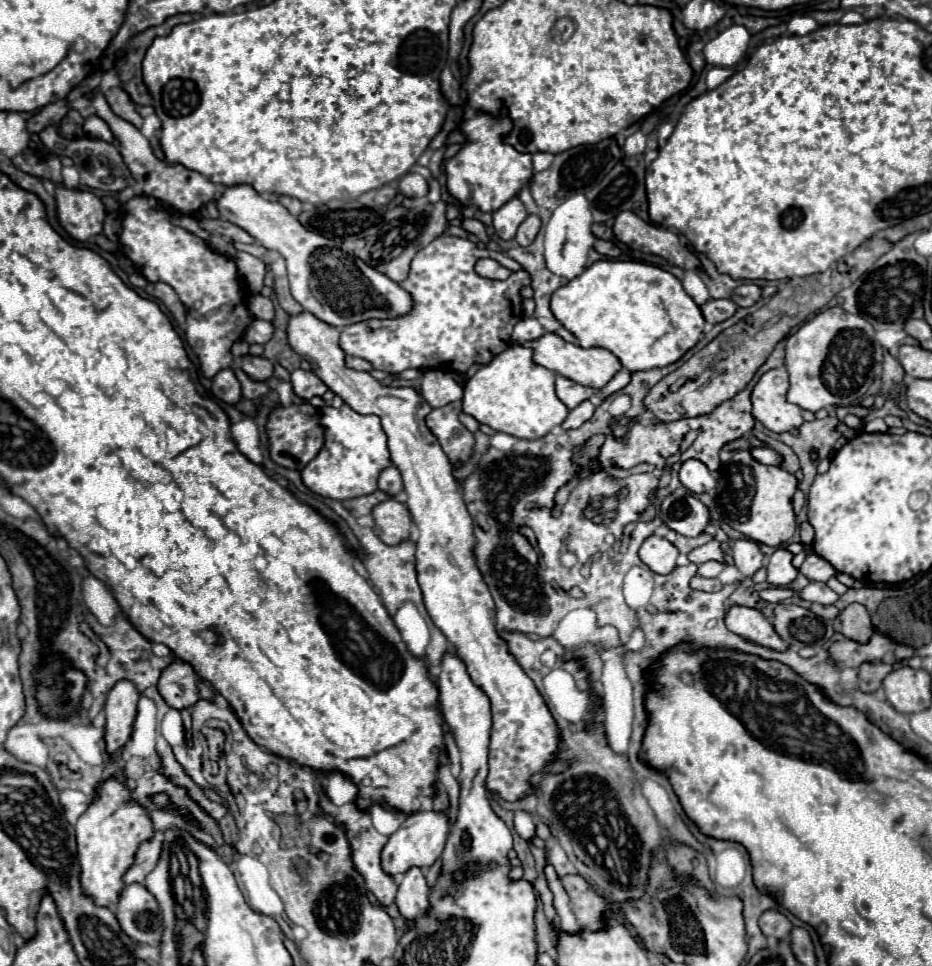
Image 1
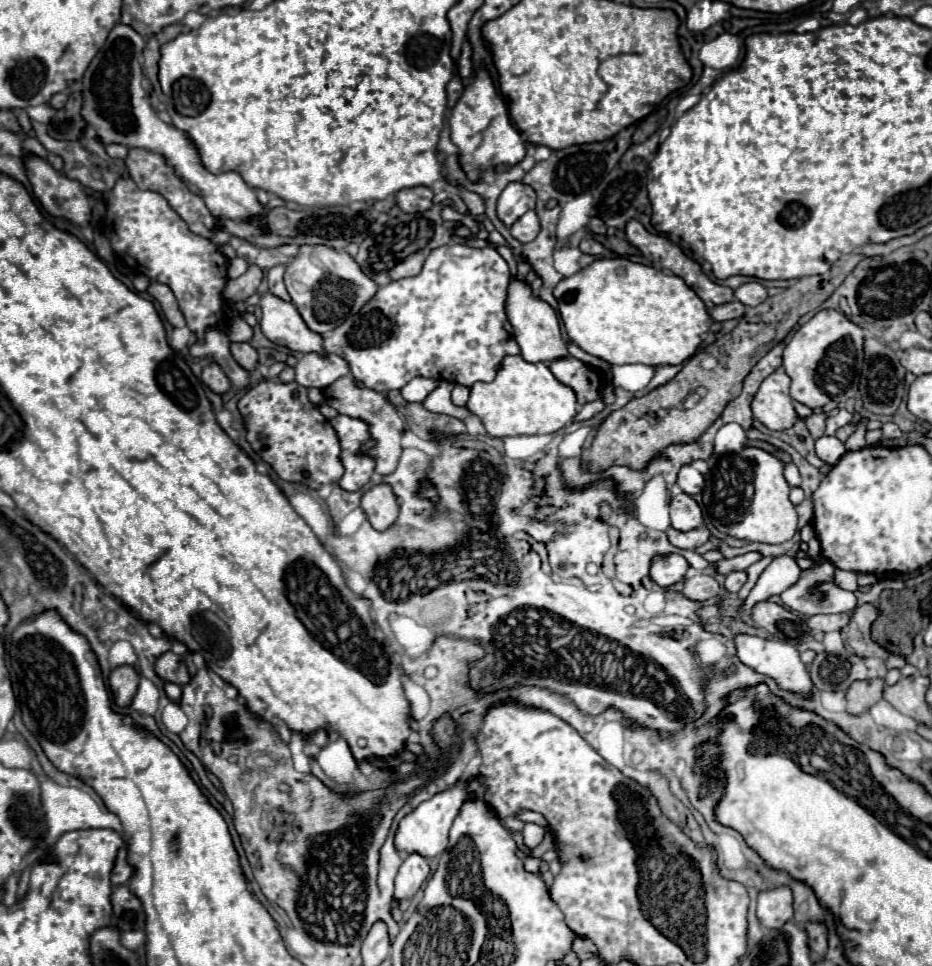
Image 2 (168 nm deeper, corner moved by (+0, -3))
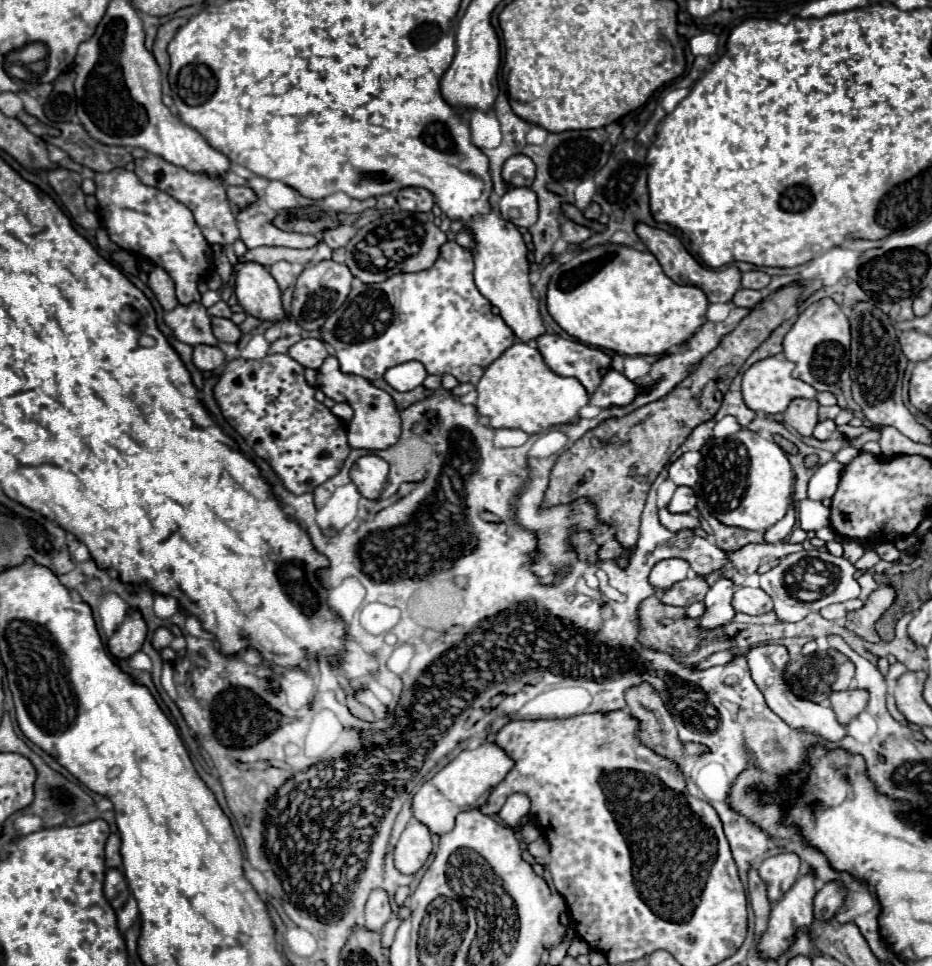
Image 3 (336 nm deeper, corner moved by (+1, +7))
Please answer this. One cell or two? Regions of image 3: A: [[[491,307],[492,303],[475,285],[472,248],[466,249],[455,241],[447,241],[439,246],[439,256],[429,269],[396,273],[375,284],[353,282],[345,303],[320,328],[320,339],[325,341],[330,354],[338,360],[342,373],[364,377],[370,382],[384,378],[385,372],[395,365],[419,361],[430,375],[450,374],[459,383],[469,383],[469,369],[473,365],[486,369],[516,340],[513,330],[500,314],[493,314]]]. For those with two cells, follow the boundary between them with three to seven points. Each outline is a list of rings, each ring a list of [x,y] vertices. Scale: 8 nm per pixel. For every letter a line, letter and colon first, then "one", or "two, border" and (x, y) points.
A: one

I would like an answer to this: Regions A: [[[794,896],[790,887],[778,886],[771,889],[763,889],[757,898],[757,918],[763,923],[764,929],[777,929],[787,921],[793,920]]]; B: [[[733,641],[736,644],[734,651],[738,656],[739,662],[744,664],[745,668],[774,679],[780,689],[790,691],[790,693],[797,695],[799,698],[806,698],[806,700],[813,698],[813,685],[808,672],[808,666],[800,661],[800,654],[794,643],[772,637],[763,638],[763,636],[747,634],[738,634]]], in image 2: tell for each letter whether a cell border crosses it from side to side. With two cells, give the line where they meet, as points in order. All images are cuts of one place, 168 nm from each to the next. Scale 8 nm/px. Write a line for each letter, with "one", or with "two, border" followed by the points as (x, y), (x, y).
A: one
B: one

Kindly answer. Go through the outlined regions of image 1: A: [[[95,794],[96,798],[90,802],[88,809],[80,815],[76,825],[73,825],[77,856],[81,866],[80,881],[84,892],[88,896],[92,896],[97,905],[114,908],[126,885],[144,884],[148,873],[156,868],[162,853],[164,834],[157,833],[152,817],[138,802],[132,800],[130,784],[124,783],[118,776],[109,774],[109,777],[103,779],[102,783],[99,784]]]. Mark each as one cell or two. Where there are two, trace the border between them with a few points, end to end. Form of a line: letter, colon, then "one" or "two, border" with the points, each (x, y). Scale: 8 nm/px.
A: two, border (157, 834), (145, 840), (136, 849), (132, 865), (123, 874), (122, 879), (126, 884)

